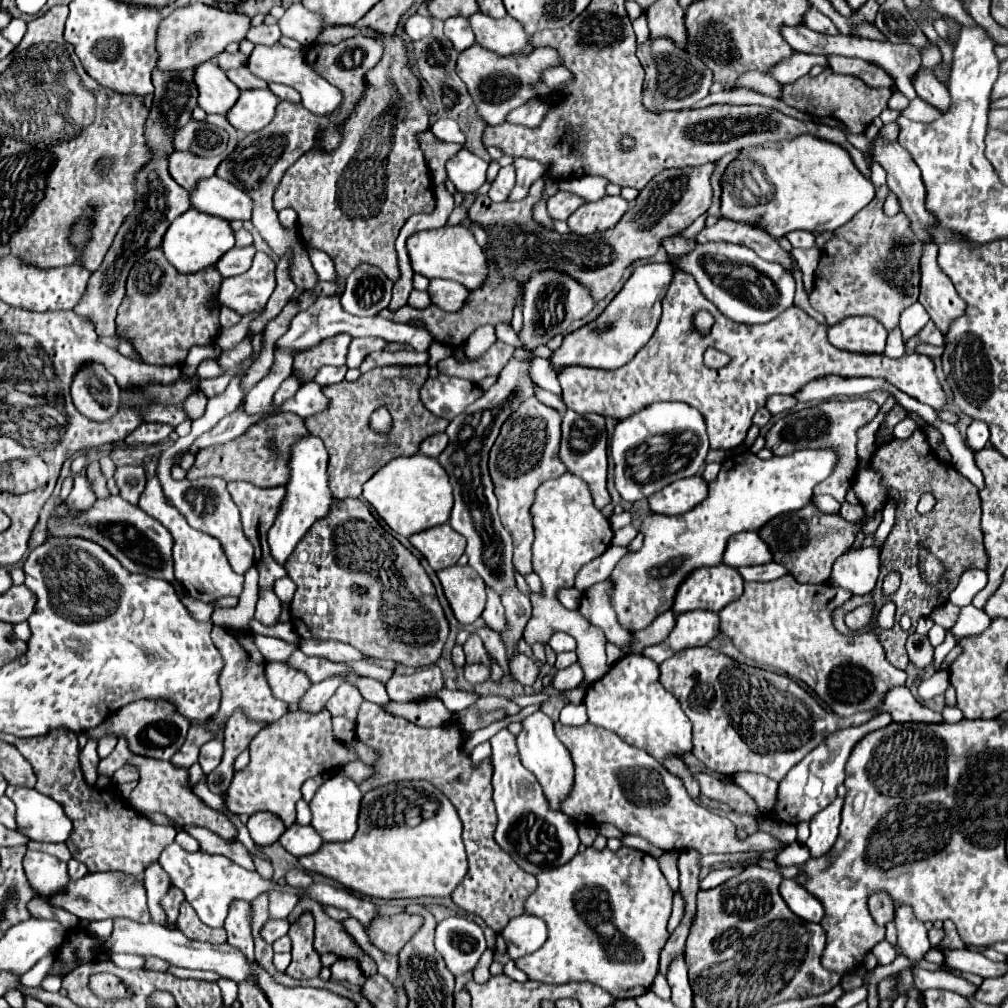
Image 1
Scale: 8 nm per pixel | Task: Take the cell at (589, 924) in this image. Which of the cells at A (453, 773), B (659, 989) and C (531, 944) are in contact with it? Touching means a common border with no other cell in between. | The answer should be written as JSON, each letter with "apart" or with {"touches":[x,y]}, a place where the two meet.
{"A":{"touches":[531,894]},"B":{"touches":[653,980]},"C":{"touches":[545,940]}}

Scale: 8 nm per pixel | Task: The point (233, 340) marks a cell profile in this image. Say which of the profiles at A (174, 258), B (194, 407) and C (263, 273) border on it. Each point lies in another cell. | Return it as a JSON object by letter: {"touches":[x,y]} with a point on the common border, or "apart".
{"A":"apart","B":"apart","C":{"touches":[253,311]}}

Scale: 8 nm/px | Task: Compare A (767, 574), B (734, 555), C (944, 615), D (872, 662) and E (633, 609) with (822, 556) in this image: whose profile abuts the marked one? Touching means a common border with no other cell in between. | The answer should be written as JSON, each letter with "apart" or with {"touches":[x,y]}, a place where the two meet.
{"A":{"touches":[782,564]},"B":{"touches":[766,544]},"C":"apart","D":{"touches":[805,583]},"E":{"touches":[784,513]}}

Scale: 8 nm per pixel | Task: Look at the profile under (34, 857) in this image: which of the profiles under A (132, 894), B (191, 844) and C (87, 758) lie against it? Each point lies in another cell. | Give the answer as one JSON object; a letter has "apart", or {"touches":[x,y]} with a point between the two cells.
{"A":{"touches":[53,893]},"B":"apart","C":"apart"}

